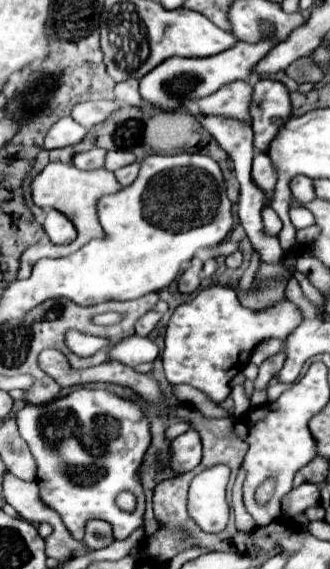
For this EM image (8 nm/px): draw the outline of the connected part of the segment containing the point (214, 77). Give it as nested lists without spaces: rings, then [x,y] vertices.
[[[269,38],[259,44],[235,44],[229,50],[223,50],[221,54],[213,54],[209,58],[167,58],[167,62],[161,62],[159,66],[155,66],[155,70],[151,70],[139,80],[139,94],[145,102],[165,112],[175,112],[187,100],[209,96],[229,82],[235,82],[235,80],[247,82],[253,74],[255,64],[271,48],[273,48],[273,40]]]

